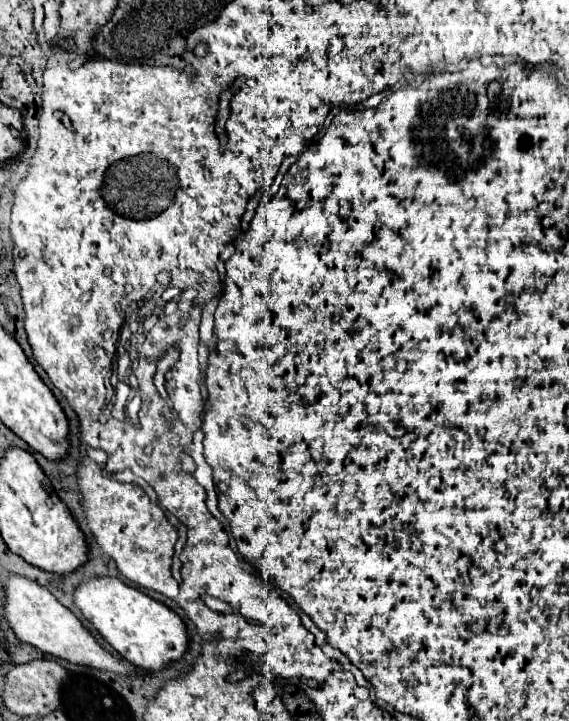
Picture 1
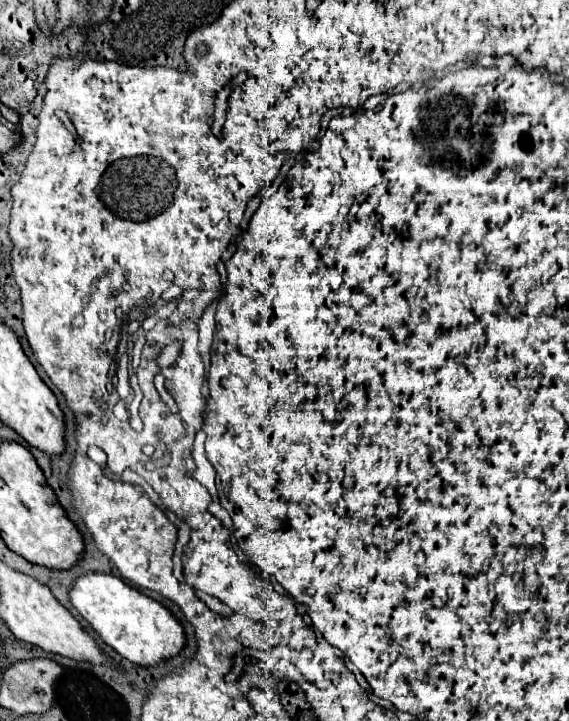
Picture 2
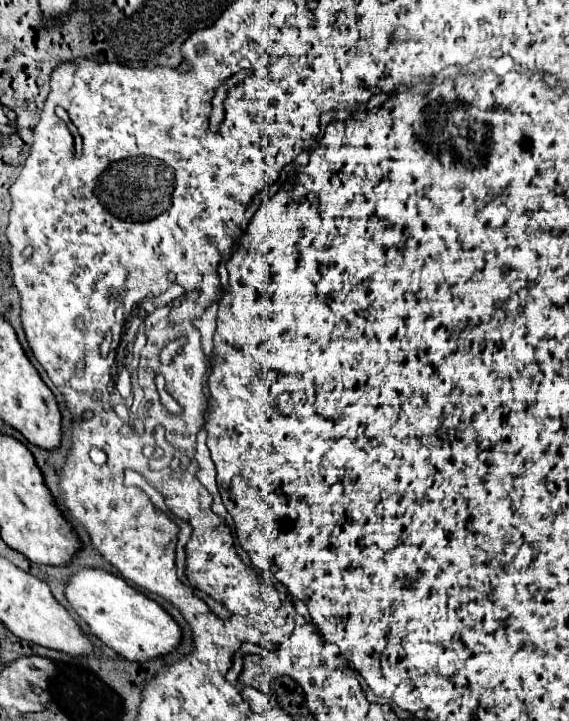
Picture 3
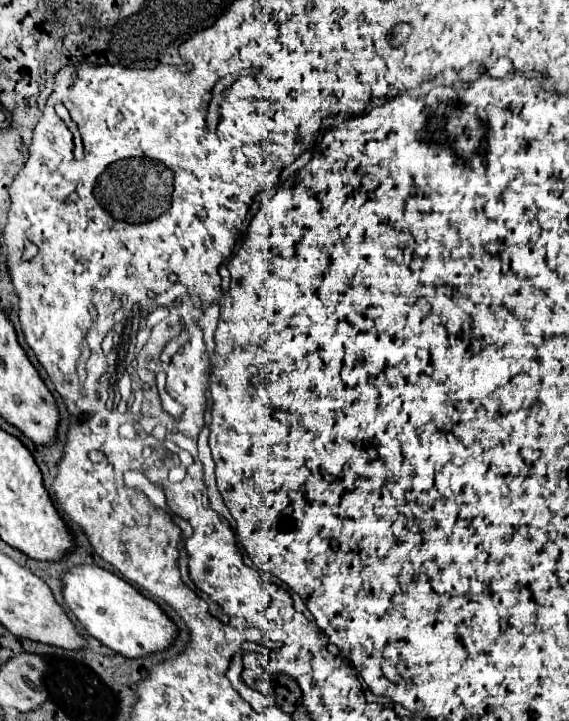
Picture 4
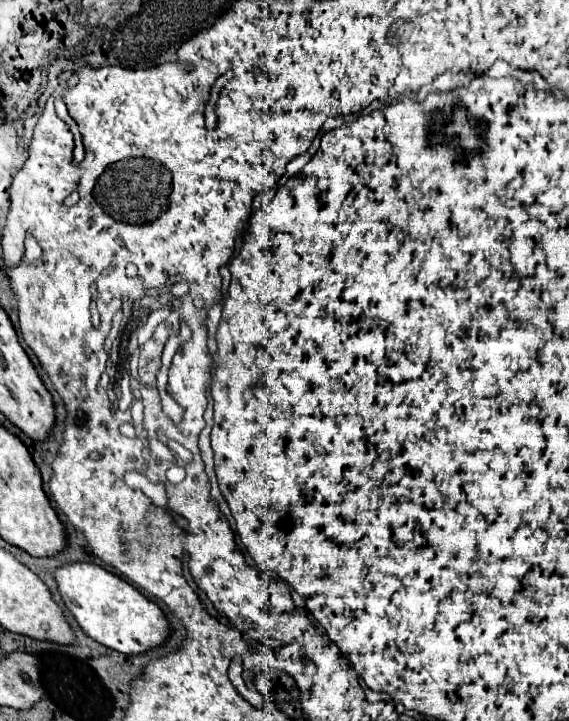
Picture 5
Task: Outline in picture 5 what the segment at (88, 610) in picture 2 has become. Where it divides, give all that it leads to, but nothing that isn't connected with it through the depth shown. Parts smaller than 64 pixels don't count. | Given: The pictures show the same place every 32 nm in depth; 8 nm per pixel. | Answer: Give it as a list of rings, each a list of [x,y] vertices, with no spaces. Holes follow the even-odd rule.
[[[62,564],[54,570],[54,580],[78,626],[102,646],[108,646],[122,654],[140,654],[162,644],[168,636],[168,622],[162,610],[134,586],[96,564]]]

